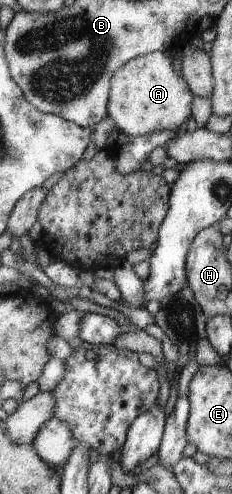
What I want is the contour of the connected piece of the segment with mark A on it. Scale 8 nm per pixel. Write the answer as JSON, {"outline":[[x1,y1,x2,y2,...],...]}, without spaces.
{"outline":[[155,51,136,56,119,69,111,82,108,116,126,135,153,135,158,131,175,131,186,125,193,105,193,93,181,71,173,69,173,54]]}

